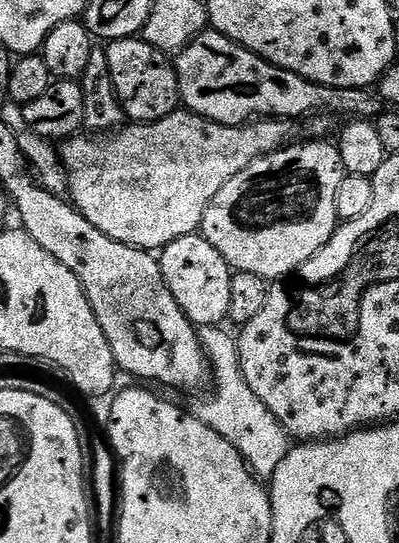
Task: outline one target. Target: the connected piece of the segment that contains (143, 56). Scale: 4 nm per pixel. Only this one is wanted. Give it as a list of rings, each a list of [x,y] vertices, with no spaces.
[[[143,38],[114,39],[107,44],[108,60],[110,61],[110,73],[114,81],[114,89],[118,93],[120,103],[124,106],[124,114],[129,120],[137,123],[153,123],[181,106],[180,86],[173,60],[163,55],[158,49],[154,49]]]

